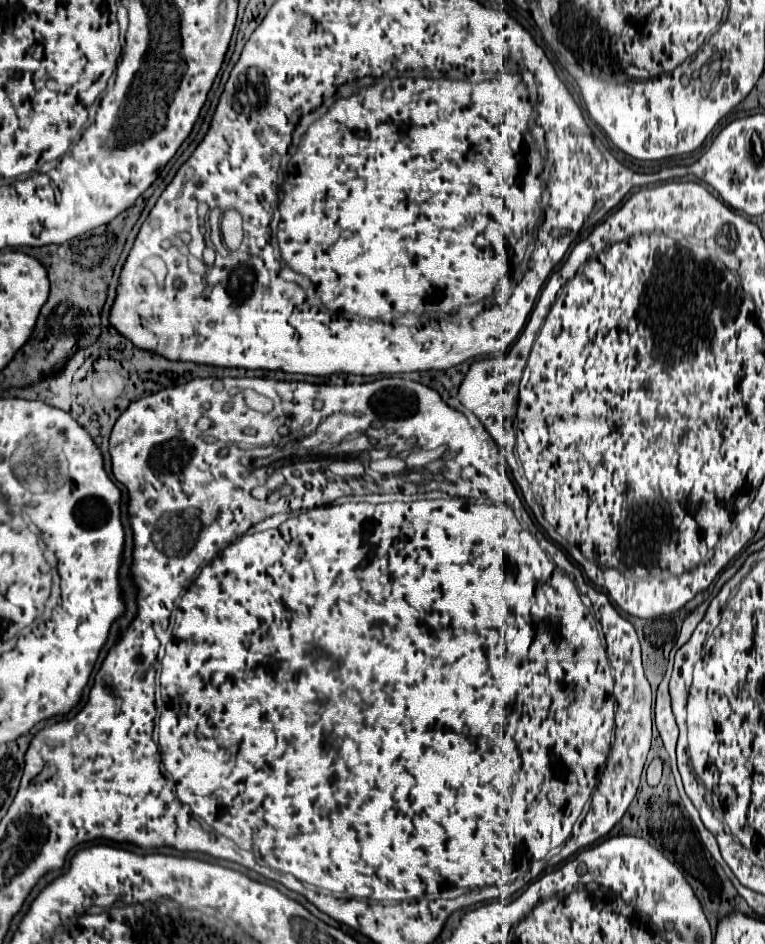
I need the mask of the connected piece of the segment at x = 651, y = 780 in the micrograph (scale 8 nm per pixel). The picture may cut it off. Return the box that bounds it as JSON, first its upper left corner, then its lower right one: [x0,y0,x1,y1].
[646,758,662,786]

